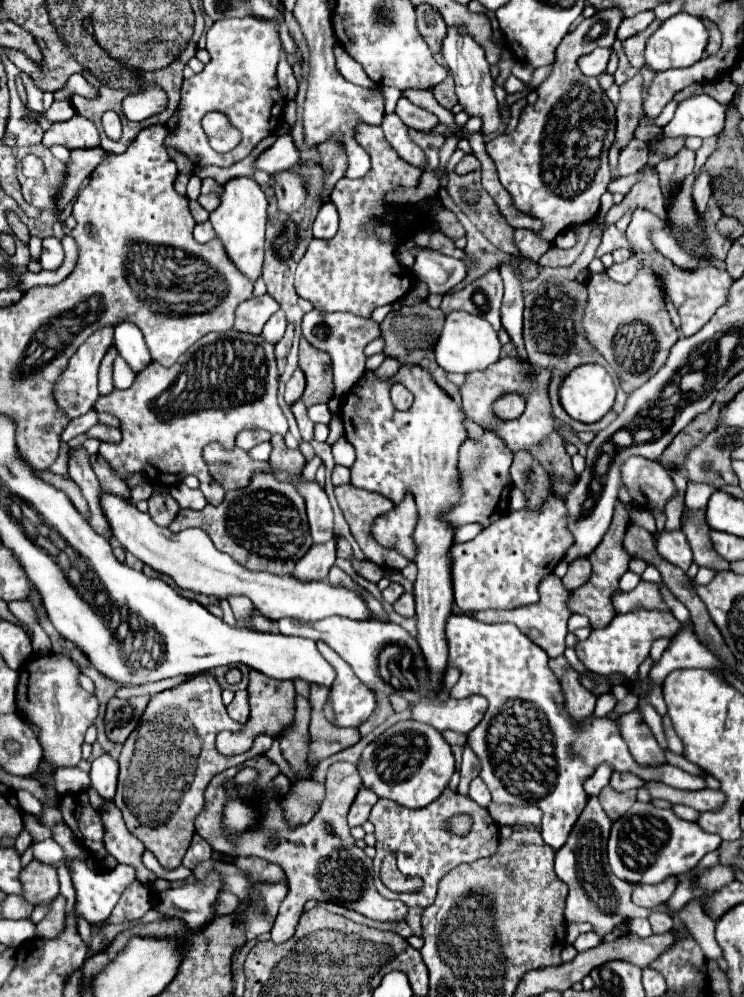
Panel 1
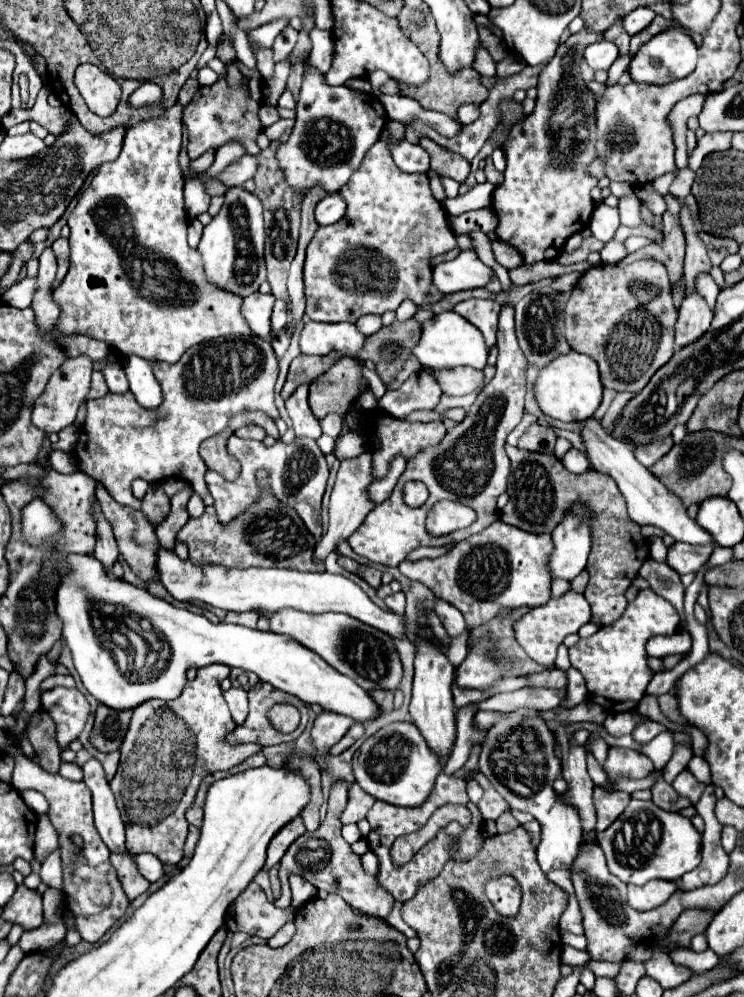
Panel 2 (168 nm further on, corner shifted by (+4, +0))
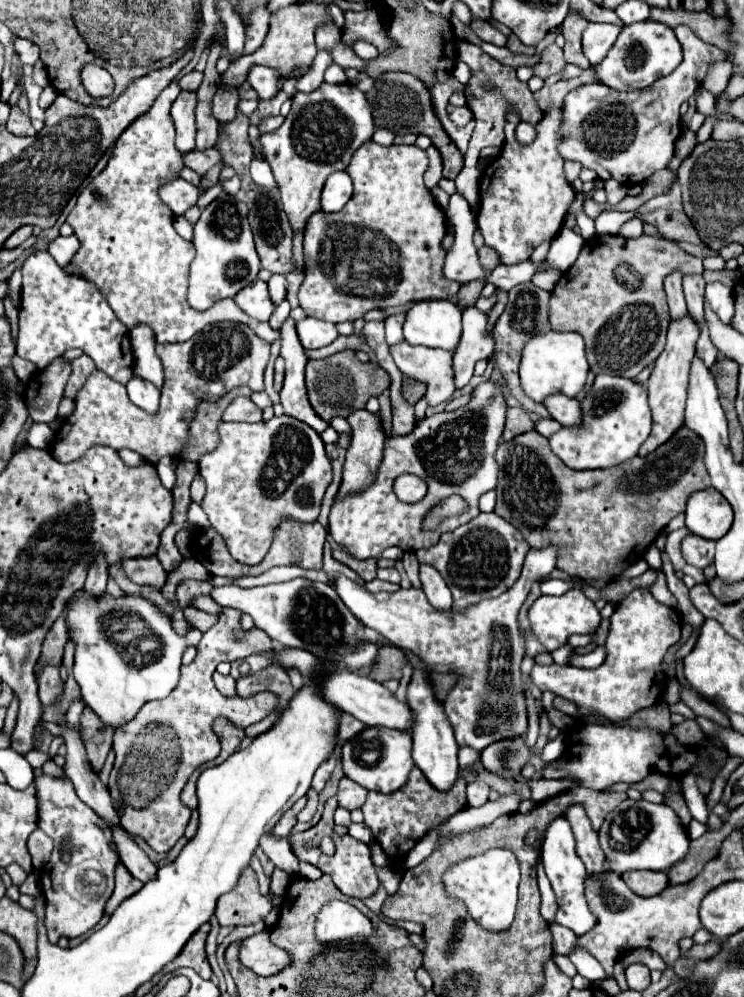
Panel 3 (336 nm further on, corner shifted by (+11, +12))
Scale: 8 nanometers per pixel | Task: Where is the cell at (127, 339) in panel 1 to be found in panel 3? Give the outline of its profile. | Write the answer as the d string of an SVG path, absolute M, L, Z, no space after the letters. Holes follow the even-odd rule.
M134 376L128 384L126 384L128 396L132 400L132 404L136 404L138 408L142 408L148 414L156 414L158 412L158 402L160 402L160 392L158 388L154 388L154 384Z

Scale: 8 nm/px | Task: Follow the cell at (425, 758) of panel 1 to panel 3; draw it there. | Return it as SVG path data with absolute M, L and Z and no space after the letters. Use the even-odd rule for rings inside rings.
M366 728L342 746L342 770L344 776L364 786L366 790L378 790L382 794L402 788L408 780L408 772L414 768L412 760L412 736L408 732L396 732L390 728Z

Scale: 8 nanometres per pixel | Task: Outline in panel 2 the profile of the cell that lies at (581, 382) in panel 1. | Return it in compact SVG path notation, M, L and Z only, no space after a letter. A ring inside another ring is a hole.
M575 350L569 356L559 356L559 360L553 360L547 368L543 368L543 374L539 374L535 382L535 396L539 408L555 420L581 422L591 418L603 398L603 384L595 360Z

